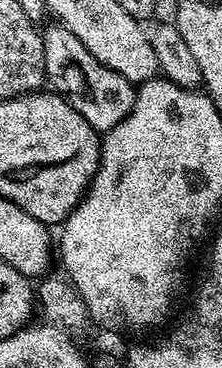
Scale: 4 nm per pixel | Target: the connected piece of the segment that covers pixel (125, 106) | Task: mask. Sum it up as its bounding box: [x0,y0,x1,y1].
[43,24,136,132]

